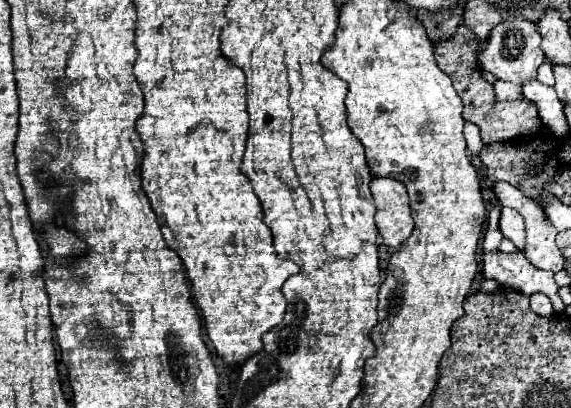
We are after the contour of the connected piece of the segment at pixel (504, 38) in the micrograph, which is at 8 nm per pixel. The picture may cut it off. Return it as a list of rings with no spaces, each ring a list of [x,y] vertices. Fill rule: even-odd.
[[[508,18],[508,22],[500,22],[500,26],[492,30],[488,46],[482,50],[478,62],[482,70],[492,72],[498,80],[506,80],[520,86],[532,82],[536,78],[538,66],[544,62],[538,26],[532,22],[524,22],[520,18]]]

